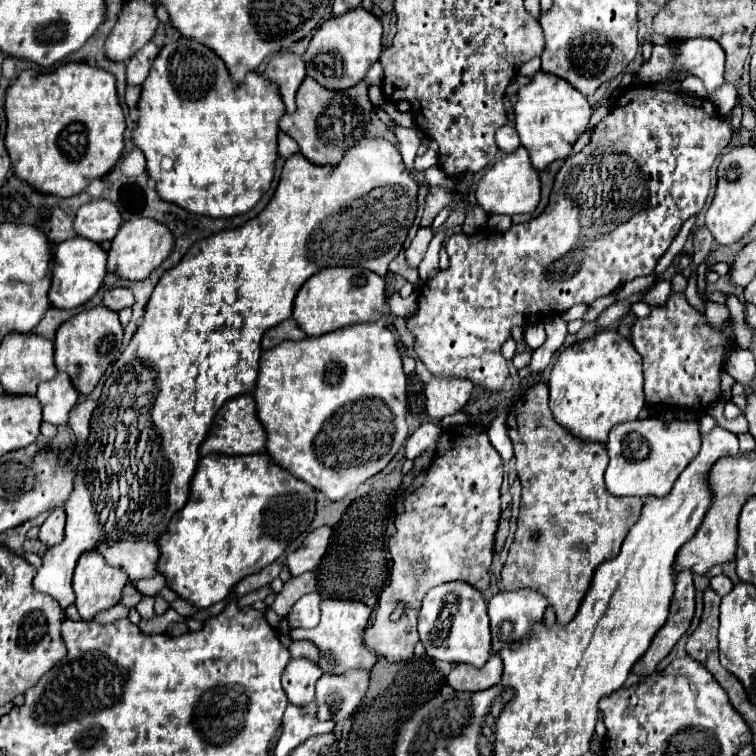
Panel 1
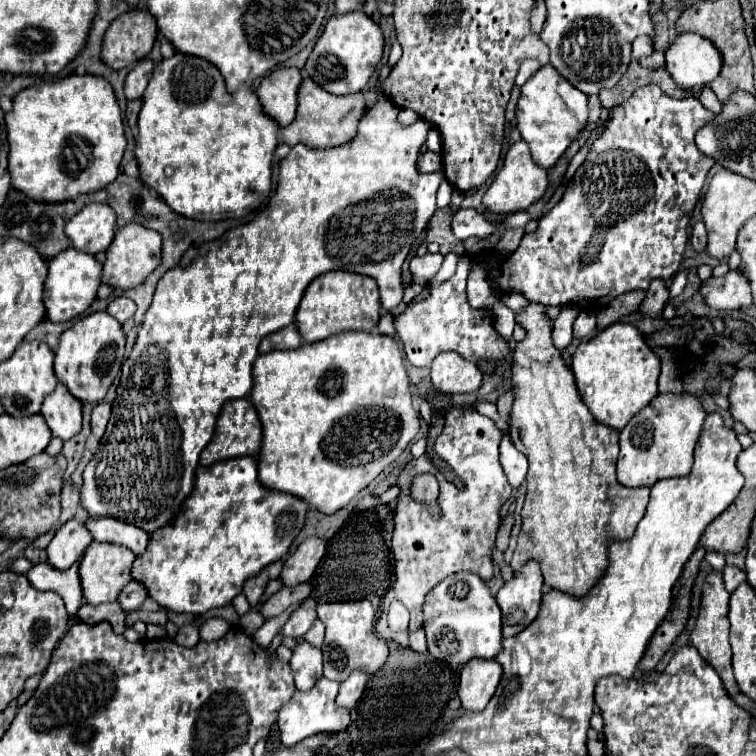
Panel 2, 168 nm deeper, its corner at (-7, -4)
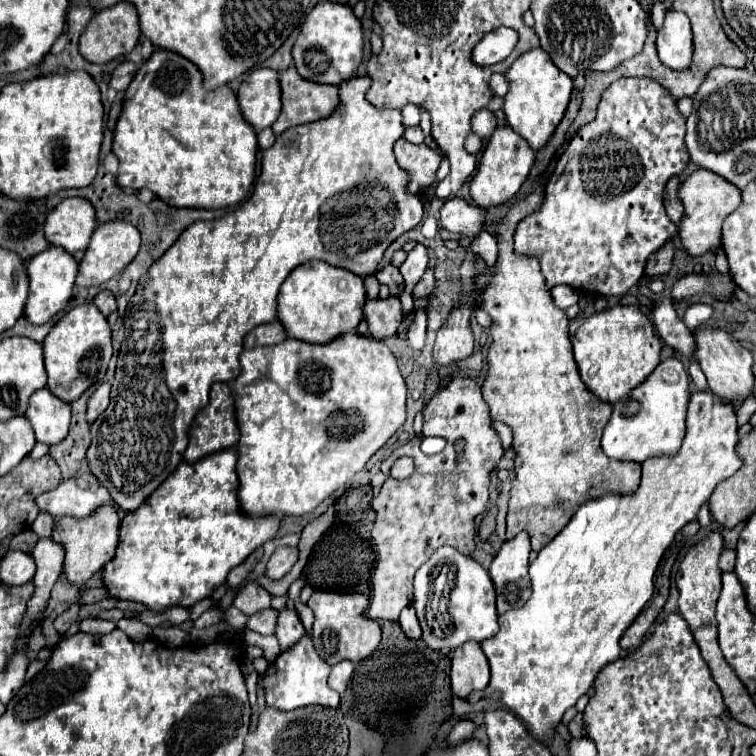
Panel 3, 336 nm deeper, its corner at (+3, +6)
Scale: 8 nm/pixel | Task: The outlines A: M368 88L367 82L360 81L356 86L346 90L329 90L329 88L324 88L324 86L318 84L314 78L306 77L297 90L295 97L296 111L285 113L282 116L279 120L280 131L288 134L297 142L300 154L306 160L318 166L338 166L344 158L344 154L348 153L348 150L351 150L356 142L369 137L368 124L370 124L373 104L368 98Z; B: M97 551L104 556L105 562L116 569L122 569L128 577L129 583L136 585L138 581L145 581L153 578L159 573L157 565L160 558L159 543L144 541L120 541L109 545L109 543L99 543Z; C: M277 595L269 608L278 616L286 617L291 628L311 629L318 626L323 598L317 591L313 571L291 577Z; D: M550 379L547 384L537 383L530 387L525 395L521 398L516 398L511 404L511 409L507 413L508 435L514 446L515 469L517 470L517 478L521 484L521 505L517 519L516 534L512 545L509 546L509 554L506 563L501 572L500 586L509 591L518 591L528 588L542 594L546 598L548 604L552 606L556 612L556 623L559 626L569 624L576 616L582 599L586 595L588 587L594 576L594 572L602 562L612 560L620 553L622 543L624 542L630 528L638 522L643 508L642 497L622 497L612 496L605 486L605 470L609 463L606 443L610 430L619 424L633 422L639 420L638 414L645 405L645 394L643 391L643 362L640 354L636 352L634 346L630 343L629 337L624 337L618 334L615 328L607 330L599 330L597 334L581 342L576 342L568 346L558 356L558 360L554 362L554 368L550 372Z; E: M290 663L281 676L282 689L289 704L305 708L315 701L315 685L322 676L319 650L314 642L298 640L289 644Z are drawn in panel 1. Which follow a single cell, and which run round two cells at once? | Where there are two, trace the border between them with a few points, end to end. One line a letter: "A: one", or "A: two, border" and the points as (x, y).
A: one
B: one
C: two, border (316, 591), (306, 593), (284, 616)
D: two, border (546, 384), (548, 407), (554, 421), (577, 440), (598, 441), (604, 444)
E: two, border (291, 659), (305, 658), (318, 665)

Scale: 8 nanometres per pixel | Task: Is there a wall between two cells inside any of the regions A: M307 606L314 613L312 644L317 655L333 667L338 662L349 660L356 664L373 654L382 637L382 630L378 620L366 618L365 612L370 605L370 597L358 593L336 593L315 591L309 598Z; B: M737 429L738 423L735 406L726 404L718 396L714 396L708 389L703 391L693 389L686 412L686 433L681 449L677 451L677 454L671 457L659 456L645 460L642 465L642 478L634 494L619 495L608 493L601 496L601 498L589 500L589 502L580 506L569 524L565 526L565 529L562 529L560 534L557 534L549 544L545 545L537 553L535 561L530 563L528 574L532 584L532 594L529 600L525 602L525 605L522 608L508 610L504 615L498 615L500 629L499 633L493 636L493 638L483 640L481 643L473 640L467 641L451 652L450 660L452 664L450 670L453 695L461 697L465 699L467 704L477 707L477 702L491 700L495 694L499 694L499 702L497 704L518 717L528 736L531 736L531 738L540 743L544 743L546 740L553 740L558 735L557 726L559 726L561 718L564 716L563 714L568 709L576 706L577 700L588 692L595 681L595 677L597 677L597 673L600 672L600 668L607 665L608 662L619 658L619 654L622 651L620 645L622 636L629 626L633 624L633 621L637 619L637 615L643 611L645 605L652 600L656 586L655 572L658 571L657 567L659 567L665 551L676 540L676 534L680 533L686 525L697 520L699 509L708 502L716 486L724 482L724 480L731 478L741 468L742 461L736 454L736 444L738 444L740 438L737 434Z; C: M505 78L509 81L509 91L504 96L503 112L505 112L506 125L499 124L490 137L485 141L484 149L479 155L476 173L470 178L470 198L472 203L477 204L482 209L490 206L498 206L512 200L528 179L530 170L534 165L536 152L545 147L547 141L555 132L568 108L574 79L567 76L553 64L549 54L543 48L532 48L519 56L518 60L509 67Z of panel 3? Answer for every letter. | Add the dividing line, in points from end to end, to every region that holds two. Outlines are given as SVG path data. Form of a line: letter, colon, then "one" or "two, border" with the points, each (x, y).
A: one
B: two, border (480, 643), (480, 648), (488, 661), (488, 684), (481, 690), (474, 690), (465, 699)
C: two, border (506, 124), (510, 125), (535, 152)

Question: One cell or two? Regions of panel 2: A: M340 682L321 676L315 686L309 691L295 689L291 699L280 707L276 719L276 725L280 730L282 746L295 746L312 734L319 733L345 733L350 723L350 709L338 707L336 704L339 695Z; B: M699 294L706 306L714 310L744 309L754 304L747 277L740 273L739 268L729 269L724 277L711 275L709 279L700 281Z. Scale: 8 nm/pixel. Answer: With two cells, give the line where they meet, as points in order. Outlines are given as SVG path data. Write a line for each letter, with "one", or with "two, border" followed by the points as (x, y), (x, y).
A: one
B: one

